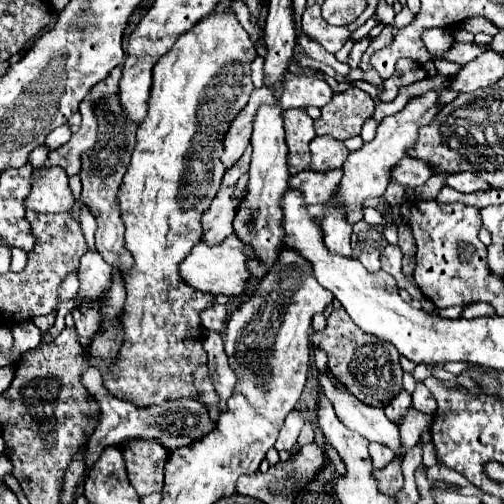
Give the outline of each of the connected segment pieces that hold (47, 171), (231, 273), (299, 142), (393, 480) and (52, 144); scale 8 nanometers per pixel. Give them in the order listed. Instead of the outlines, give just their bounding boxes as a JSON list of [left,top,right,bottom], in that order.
[[23,167,75,213],[179,235,251,297],[283,107,315,173],[377,459,403,493],[45,123,71,151]]

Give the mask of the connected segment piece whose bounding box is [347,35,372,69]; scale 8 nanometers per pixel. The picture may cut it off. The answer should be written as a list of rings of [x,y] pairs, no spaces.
[[[367,35],[353,46],[349,55],[349,60],[347,62],[351,69],[358,68],[361,57],[367,49],[367,47],[369,46],[371,40],[372,38],[369,35]]]

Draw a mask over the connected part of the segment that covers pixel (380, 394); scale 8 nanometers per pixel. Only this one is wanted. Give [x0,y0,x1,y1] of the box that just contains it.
[311,309,403,407]

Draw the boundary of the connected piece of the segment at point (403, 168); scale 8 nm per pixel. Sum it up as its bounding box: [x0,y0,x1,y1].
[393,157,433,187]

